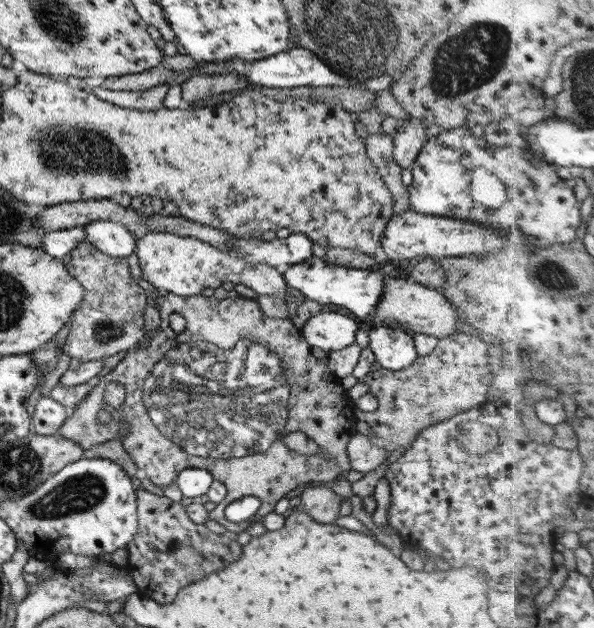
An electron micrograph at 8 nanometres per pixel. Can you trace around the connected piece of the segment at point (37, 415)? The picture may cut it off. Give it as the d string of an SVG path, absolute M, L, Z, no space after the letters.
M50 396L41 397L35 407L31 423L34 431L40 435L52 435L64 425L66 418L70 416L69 409L58 403Z

